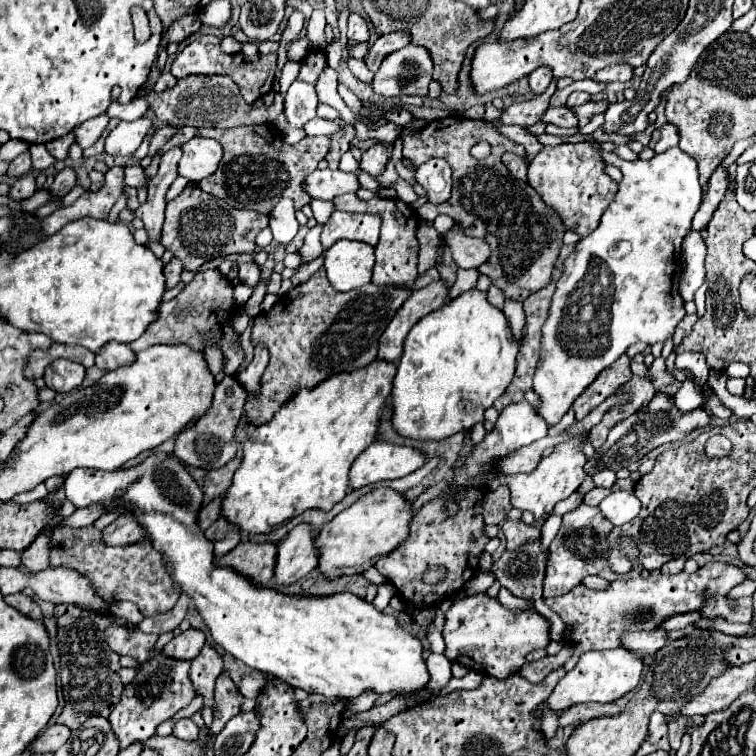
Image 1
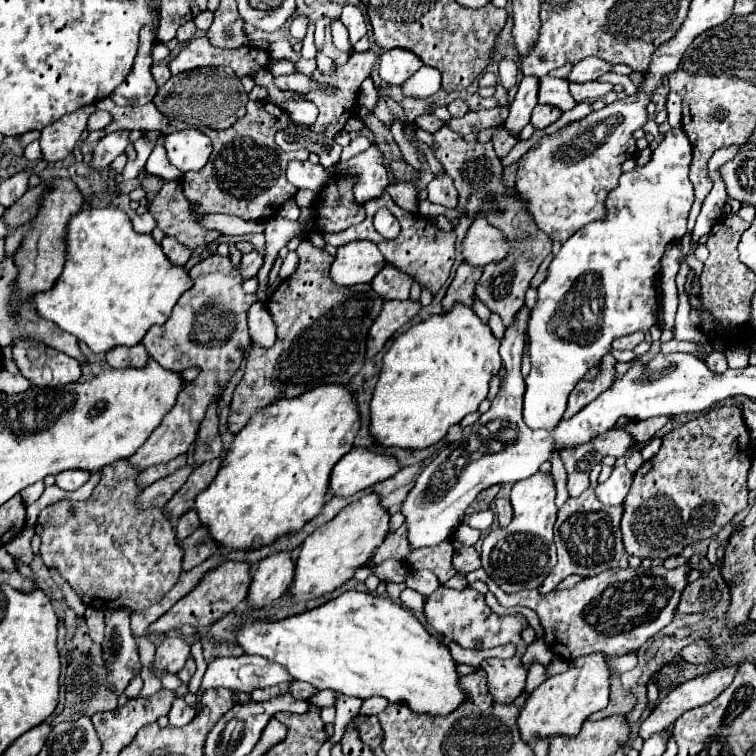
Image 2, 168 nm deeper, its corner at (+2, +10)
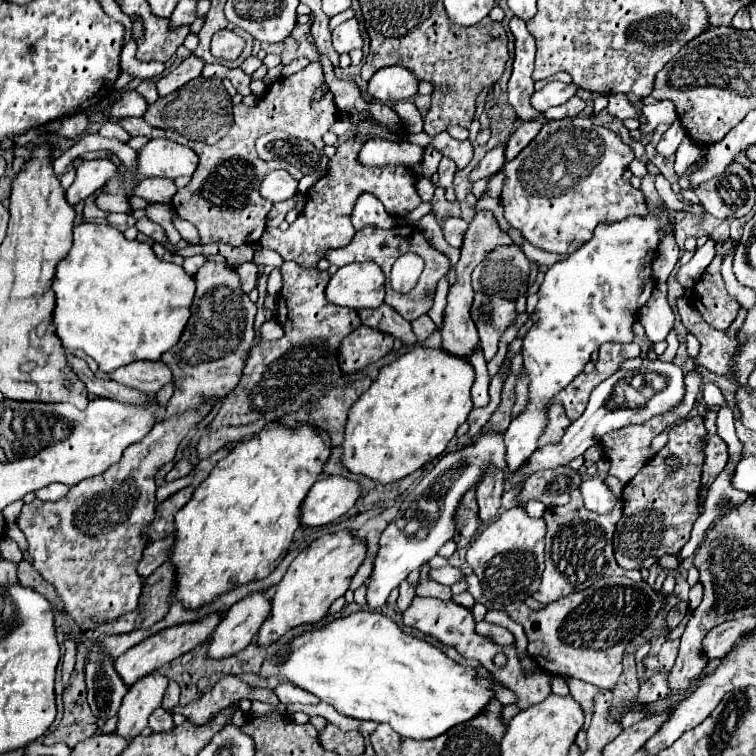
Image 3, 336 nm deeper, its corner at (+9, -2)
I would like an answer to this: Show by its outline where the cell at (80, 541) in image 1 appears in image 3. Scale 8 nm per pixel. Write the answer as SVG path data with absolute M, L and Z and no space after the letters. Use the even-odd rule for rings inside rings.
M200 406L200 410L160 420L146 438L126 448L122 460L106 472L82 480L58 502L40 502L36 498L22 508L18 526L28 540L32 566L56 588L66 612L80 630L94 630L138 608L142 578L136 568L150 544L144 530L152 524L156 512L154 476L160 466L174 460L180 440L208 412L210 406Z

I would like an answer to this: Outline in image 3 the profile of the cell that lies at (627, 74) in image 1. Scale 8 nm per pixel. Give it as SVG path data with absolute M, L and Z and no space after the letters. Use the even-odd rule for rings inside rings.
M548 82L542 90L534 92L532 104L540 112L546 112L552 106L560 106L562 102L568 102L572 96L576 96L578 90L580 90L580 86L576 86L574 82L570 82L570 84L564 84L564 82Z

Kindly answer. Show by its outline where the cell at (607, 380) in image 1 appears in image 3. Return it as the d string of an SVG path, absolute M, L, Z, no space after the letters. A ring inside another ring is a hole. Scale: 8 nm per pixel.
M552 404L548 414L550 414L550 420L548 420L548 426L546 426L546 430L544 430L544 436L538 440L538 442L540 442L538 446L550 444L550 442L558 442L558 440L564 436L566 426L570 424L570 420L568 420L566 410L564 410L562 404Z

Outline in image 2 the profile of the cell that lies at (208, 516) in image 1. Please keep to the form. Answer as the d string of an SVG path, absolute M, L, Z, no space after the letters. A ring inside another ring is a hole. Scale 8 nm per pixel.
M189 510L185 516L179 518L177 522L177 540L185 540L189 534L193 534L199 528L199 520L197 520L197 512Z

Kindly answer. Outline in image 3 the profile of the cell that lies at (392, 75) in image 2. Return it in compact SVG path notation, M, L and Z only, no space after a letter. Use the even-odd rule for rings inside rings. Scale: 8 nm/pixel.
M388 66L378 70L368 82L368 94L380 102L400 102L418 92L418 78L402 68Z

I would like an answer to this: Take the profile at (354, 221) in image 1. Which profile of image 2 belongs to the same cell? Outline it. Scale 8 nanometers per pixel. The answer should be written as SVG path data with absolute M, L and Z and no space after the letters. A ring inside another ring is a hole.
M385 194L383 198L377 198L377 200L369 200L365 202L365 210L367 210L367 218L357 224L357 226L351 226L343 232L337 232L337 234L325 234L323 240L335 248L339 248L341 244L347 244L347 242L353 242L353 240L371 240L377 244L377 248L381 250L381 254L385 256L385 260L397 268L399 272L405 272L407 276L411 276L413 282L417 282L421 288L427 288L433 296L439 292L439 288L445 284L445 280L449 278L449 272L451 272L451 266L453 266L453 260L455 260L455 232L443 232L435 226L433 220L425 220L423 216L417 216L417 214L409 214L405 210L401 210L389 194ZM379 208L387 208L401 224L401 234L395 238L395 240L385 240L381 238L381 234L373 228L373 216Z

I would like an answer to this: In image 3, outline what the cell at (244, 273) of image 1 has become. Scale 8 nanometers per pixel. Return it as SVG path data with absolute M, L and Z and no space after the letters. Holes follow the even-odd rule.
M246 262L242 266L236 268L238 276L240 276L240 284L242 284L242 290L248 294L256 288L256 280L258 280L258 268L254 262Z

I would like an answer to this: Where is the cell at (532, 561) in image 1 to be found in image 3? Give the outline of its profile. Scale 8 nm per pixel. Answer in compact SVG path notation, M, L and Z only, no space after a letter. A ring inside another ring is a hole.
M514 506L496 518L468 548L466 560L480 578L484 596L502 606L516 600L526 600L538 590L544 568L544 534L546 522L530 518L524 506Z

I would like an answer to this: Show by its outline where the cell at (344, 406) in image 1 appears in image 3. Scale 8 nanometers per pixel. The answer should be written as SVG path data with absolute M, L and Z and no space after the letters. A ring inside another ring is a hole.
M272 424L250 440L236 442L174 518L176 544L170 556L178 574L174 600L186 608L198 608L236 584L266 578L288 554L300 522L324 526L346 514L360 498L362 488L344 476L318 480L330 454L330 438L324 438L324 432L310 428L310 424L296 428Z

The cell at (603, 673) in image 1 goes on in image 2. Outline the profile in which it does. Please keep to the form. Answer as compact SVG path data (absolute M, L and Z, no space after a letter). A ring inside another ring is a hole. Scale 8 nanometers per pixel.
M589 654L569 662L569 670L557 676L547 678L539 688L535 688L523 706L517 724L521 732L521 740L535 738L553 738L553 736L577 736L583 722L593 714L607 706L609 702L609 678L611 670L605 664L603 654Z

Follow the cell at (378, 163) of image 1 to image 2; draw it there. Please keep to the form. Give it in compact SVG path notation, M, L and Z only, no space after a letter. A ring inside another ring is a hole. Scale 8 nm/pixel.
M371 146L369 150L353 156L347 162L341 162L337 166L337 170L343 174L355 174L357 176L357 184L353 188L355 198L359 204L365 204L367 200L375 200L377 196L385 194L385 188L389 186L389 176L387 176L387 168L385 168L385 160L383 154L377 146Z

